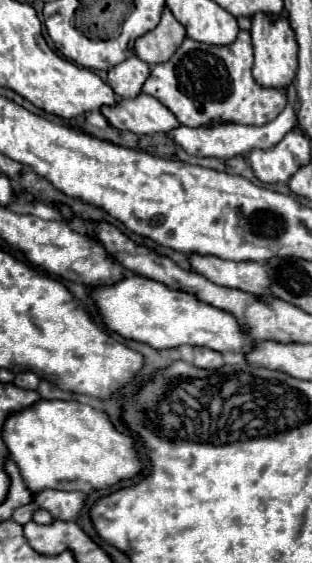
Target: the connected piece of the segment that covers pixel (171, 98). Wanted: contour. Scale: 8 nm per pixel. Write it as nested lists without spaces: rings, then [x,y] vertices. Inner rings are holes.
[[[239,32],[237,40],[229,46],[209,46],[185,38],[181,48],[169,62],[151,68],[151,76],[143,86],[143,92],[165,104],[175,118],[195,128],[205,120],[229,120],[233,124],[263,126],[275,120],[285,104],[287,92],[275,88],[261,88],[253,76],[253,48],[251,34]]]

